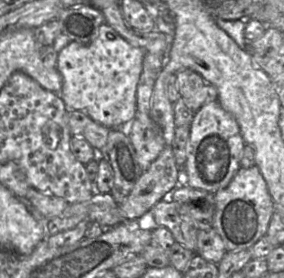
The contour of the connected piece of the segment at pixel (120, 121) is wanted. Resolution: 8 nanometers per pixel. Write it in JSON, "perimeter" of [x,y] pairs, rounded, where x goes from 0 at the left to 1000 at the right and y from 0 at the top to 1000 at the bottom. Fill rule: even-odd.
{"perimeter":[[[366,83],[331,147],[246,151],[204,191],[197,245],[218,273],[208,342],[236,392],[292,403],[352,450],[412,464],[479,421],[482,309],[507,201],[500,173],[461,162]]]}

